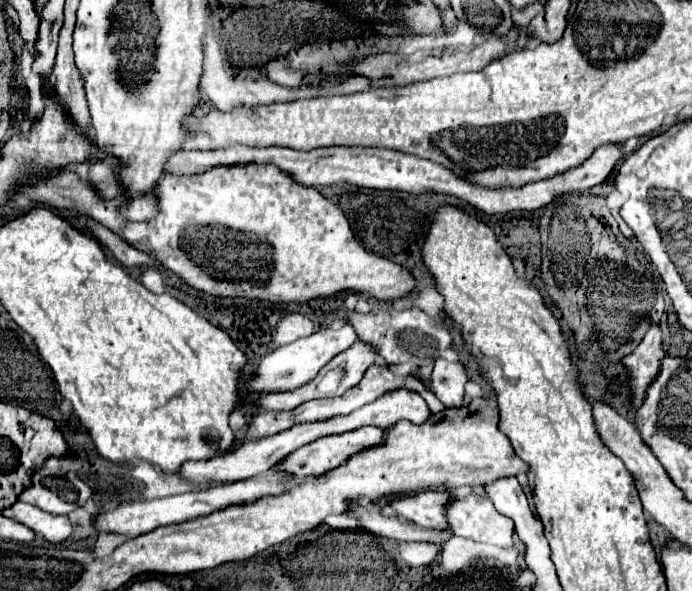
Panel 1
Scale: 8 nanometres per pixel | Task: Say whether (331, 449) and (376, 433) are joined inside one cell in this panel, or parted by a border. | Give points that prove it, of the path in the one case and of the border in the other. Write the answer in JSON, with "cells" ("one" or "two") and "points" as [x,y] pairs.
{"cells":"one","points":[[345,438],[356,439]]}

